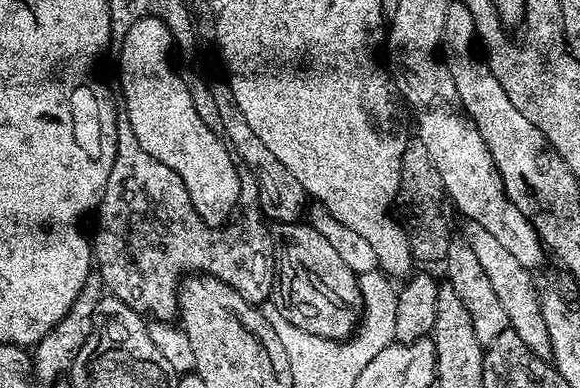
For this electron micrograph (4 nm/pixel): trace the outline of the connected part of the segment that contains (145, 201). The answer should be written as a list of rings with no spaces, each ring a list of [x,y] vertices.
[[[114,99],[114,122],[116,123],[116,153],[106,190],[95,209],[96,237],[91,237],[94,268],[101,285],[116,299],[130,306],[135,312],[151,318],[153,321],[175,321],[180,311],[180,281],[185,274],[203,274],[213,276],[226,286],[238,290],[246,302],[260,306],[273,295],[278,280],[278,265],[274,251],[274,237],[269,225],[263,219],[256,220],[252,228],[242,223],[227,231],[206,228],[191,205],[190,194],[183,185],[182,178],[163,165],[157,158],[146,154],[134,136],[134,130],[128,124],[126,102]]]

